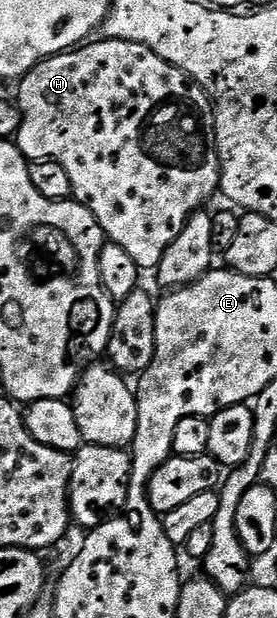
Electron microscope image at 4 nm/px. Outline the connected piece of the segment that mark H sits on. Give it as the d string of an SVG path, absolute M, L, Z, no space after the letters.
M106 37L96 38L94 41L88 41L72 50L62 51L60 55L54 55L45 61L41 61L29 74L18 80L17 87L19 87L17 106L19 109L19 116L21 117L21 125L19 126L19 134L17 136L19 151L31 163L40 163L48 159L57 165L61 165L61 169L65 169L65 173L69 173L69 181L73 181L74 202L80 203L85 209L89 209L89 213L93 213L93 217L97 217L97 221L101 225L104 236L106 236L110 242L121 245L121 249L125 249L125 253L129 253L129 257L133 257L133 261L137 261L139 268L144 272L154 272L159 266L161 257L165 257L165 249L169 249L169 245L173 245L173 241L177 241L177 237L181 237L181 229L185 229L185 225L191 220L192 215L204 205L207 205L203 203L209 202L219 191L219 154L217 153L217 141L215 140L215 108L211 100L207 98L207 94L181 69L177 69L173 65L169 65L169 61L157 57L157 53L153 49L149 49L137 41L121 41L120 39L109 39Z

